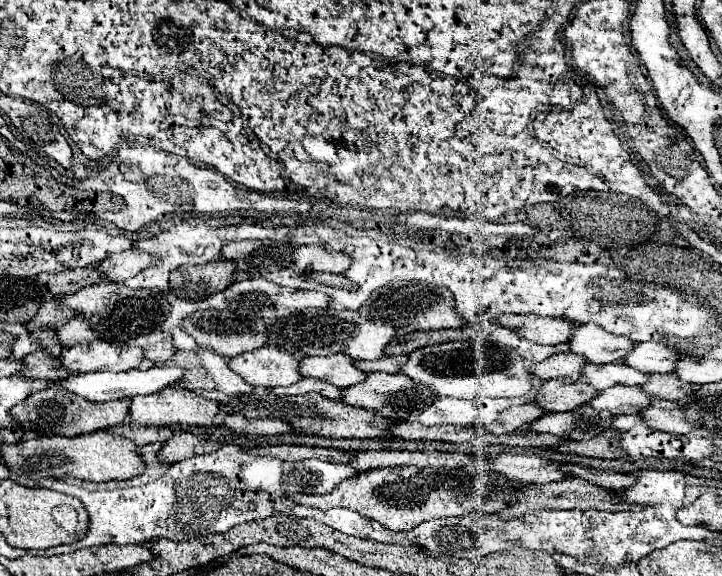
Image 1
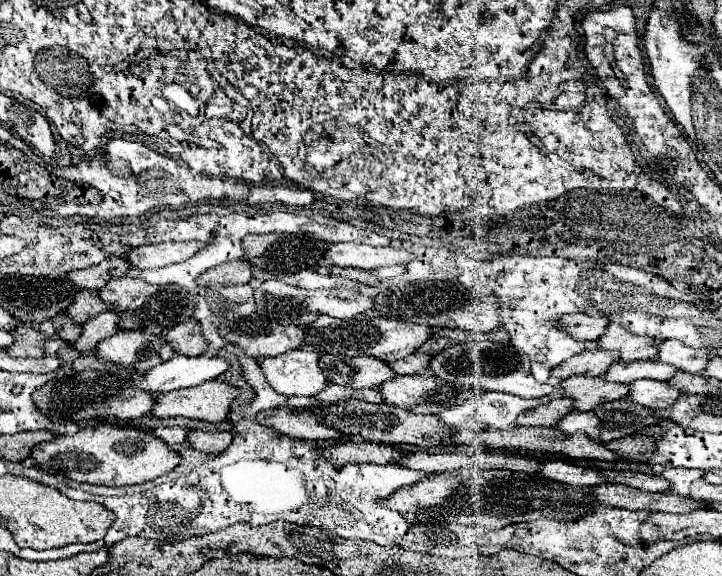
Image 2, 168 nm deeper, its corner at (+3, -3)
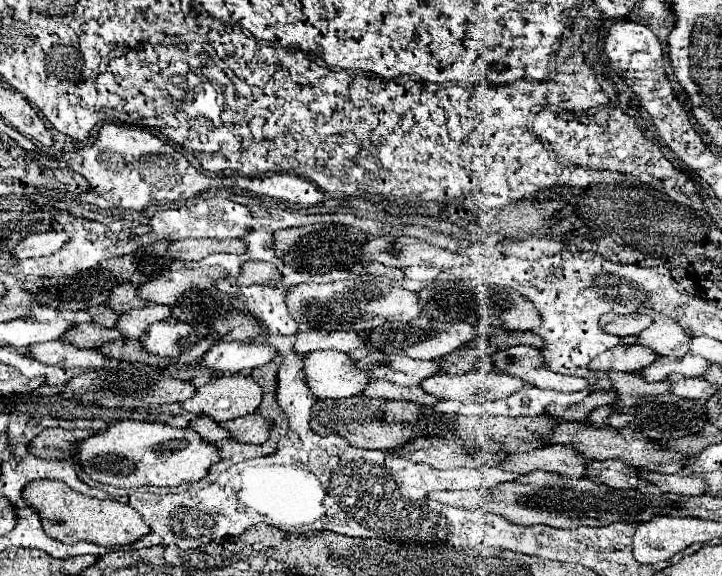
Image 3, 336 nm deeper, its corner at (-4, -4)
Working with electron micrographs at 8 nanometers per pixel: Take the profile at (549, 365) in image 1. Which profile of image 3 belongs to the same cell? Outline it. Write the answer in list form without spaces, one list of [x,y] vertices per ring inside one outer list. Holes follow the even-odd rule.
[[[641,344],[631,346],[613,346],[591,362],[593,370],[617,370],[617,372],[639,372],[647,368],[647,364],[655,362],[659,356],[651,352],[651,348],[643,348]]]

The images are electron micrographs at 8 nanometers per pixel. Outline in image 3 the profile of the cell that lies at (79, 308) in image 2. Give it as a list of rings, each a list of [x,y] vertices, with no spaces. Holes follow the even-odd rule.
[[[121,284],[119,288],[115,288],[109,296],[107,306],[119,310],[119,312],[127,312],[131,308],[143,308],[147,302],[137,296],[137,286],[135,284]]]

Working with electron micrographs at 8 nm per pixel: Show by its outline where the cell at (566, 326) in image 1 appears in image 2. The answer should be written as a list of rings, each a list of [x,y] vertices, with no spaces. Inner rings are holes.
[[[564,315],[556,321],[562,331],[578,341],[596,341],[608,325],[608,319],[594,319],[588,315]]]

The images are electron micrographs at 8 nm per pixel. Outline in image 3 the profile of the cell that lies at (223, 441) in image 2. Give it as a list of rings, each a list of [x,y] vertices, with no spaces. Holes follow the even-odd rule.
[[[259,412],[255,414],[247,414],[243,418],[235,418],[235,420],[227,420],[221,424],[223,428],[231,430],[231,434],[235,436],[237,442],[247,442],[247,444],[263,444],[267,442],[273,424],[263,418]]]

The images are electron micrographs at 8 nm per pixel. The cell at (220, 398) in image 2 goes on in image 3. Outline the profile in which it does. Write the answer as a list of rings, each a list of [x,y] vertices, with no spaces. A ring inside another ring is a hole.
[[[219,376],[203,384],[193,398],[183,402],[191,414],[207,414],[217,422],[253,414],[263,398],[263,390],[251,376]]]

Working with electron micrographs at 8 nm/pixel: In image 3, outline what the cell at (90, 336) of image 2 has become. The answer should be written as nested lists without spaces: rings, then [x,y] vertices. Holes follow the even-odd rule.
[[[149,304],[145,308],[141,308],[141,310],[129,310],[129,312],[121,314],[121,318],[117,322],[117,330],[121,330],[127,338],[141,338],[151,324],[161,322],[161,320],[165,320],[169,316],[171,316],[169,306]]]

